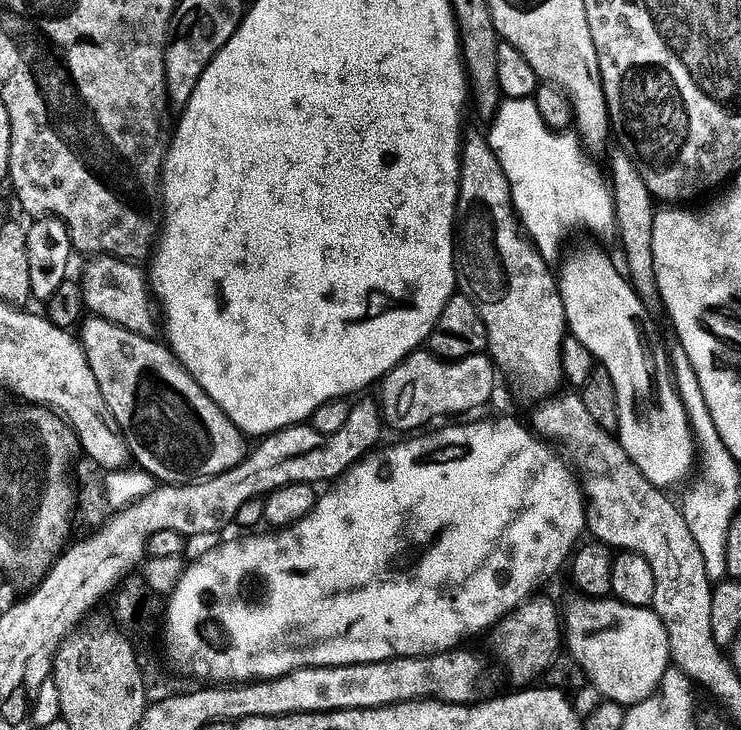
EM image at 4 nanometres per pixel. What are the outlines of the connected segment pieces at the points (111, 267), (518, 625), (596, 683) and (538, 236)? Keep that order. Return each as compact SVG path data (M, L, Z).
M99 256L88 262L89 266L84 272L84 278L80 280L82 294L85 302L85 309L95 317L109 321L111 324L122 326L123 329L130 330L148 339L153 339L156 333L156 316L158 320L158 310L151 291L147 277L144 276L139 265L118 259L116 256Z
M544 594L533 595L531 600L519 604L505 620L491 629L492 652L500 659L502 667L508 671L513 685L528 686L536 680L556 660L560 648L562 652L562 612Z
M580 598L577 604L566 608L566 648L572 651L576 664L588 675L588 680L605 700L631 706L641 704L660 688L662 678L668 673L672 651L666 634L666 626L652 608L626 606L615 598Z
M505 99L490 127L486 139L508 179L520 227L545 260L555 262L559 258L564 239L575 228L612 232L617 227L609 185L600 181L579 135L572 130L548 128L538 114L535 99Z

